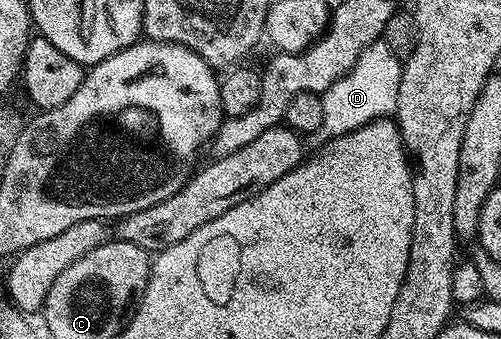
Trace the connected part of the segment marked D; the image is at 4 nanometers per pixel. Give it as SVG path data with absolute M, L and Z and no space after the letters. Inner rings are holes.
M376 40L362 54L355 65L321 94L322 129L317 134L319 142L353 132L376 119L393 116L397 107L398 85L401 84L403 62L391 53L383 40Z

